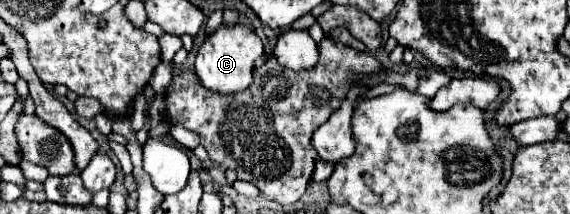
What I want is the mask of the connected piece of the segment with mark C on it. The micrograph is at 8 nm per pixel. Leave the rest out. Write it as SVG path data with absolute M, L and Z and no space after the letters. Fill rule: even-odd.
M219 26L215 34L205 38L203 46L199 48L195 72L199 76L201 86L221 94L237 94L247 90L253 84L253 70L263 64L265 50L259 36L247 26Z

